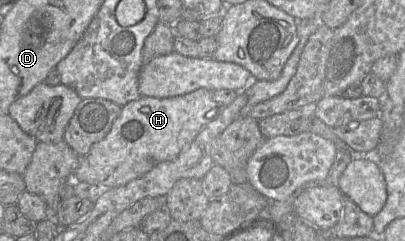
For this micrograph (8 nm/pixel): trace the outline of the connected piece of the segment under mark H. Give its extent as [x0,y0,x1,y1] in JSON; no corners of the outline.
[73,88,223,188]

